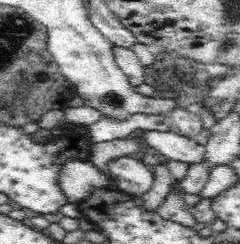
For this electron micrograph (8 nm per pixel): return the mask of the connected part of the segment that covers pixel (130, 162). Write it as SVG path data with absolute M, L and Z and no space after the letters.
M120 157L109 162L109 169L115 178L118 189L132 195L141 196L153 183L153 174L143 160Z

